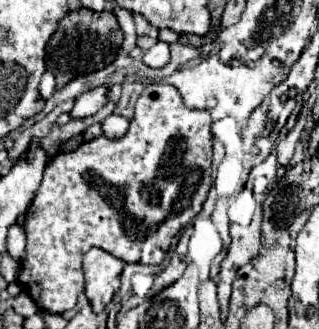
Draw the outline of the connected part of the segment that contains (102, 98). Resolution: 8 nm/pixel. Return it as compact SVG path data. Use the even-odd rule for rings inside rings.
M98 86L94 90L88 90L86 94L82 94L76 100L74 108L70 110L70 116L72 118L86 118L86 116L96 114L108 102L108 92L110 92L108 86Z

